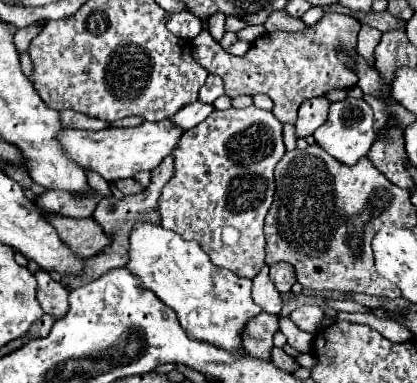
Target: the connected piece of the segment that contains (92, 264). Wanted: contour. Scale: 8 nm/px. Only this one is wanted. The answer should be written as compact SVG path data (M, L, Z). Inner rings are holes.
M165 157L153 171L151 171L151 183L145 191L137 193L137 195L127 195L121 201L115 197L109 199L101 199L97 209L95 209L95 221L105 227L105 235L109 235L111 243L93 257L85 259L85 267L83 267L83 275L63 275L61 277L61 285L65 289L77 289L93 279L97 279L97 275L103 275L105 271L113 269L113 267L125 267L129 263L129 233L133 231L133 227L137 223L151 223L151 225L161 225L161 215L159 215L159 197L161 197L161 189L163 185L169 181L169 177L173 175L173 159Z

